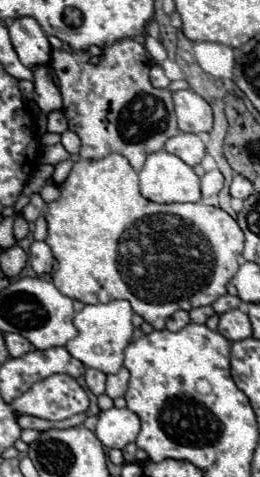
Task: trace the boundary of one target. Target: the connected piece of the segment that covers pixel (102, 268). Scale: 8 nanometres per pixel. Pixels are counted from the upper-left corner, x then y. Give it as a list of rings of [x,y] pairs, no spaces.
[[[109,154],[101,160],[79,160],[73,164],[67,180],[63,184],[59,184],[59,200],[57,202],[49,202],[47,210],[45,210],[45,220],[49,226],[49,234],[47,234],[47,246],[51,248],[53,256],[59,262],[59,268],[53,274],[53,284],[59,288],[61,294],[73,298],[73,300],[81,300],[83,304],[101,304],[101,302],[109,302],[109,300],[129,300],[133,310],[145,320],[149,322],[155,330],[163,330],[165,328],[165,320],[175,314],[177,310],[191,310],[191,308],[199,308],[199,306],[209,306],[213,304],[219,296],[223,296],[225,284],[235,276],[237,268],[239,268],[239,256],[243,252],[243,232],[237,226],[237,222],[223,212],[221,208],[215,206],[207,206],[203,202],[195,202],[195,204],[157,204],[151,200],[145,200],[139,192],[139,176],[137,172],[131,168],[129,160],[121,154]]]

